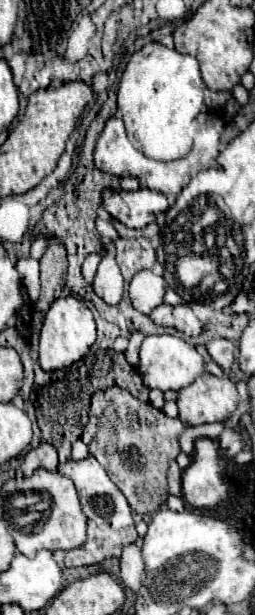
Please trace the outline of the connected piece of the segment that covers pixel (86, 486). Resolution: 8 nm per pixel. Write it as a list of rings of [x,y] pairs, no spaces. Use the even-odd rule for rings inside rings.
[[[88,456],[80,462],[76,460],[68,460],[66,464],[58,466],[58,472],[68,476],[78,492],[82,510],[88,518],[88,530],[86,530],[86,542],[84,546],[76,548],[76,550],[68,550],[64,564],[70,566],[86,566],[86,564],[98,564],[106,558],[120,558],[122,548],[126,544],[132,544],[138,534],[134,528],[134,520],[132,520],[132,510],[124,498],[124,494],[118,490],[118,486],[108,478],[106,470],[98,464],[98,460],[94,456]]]

